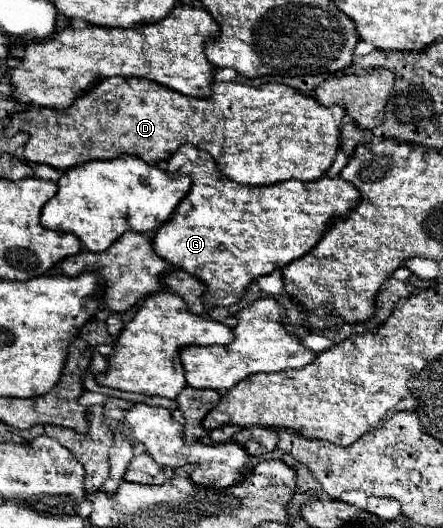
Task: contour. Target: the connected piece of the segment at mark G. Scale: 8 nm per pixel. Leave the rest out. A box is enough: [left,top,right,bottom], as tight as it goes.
[153,144,361,306]

